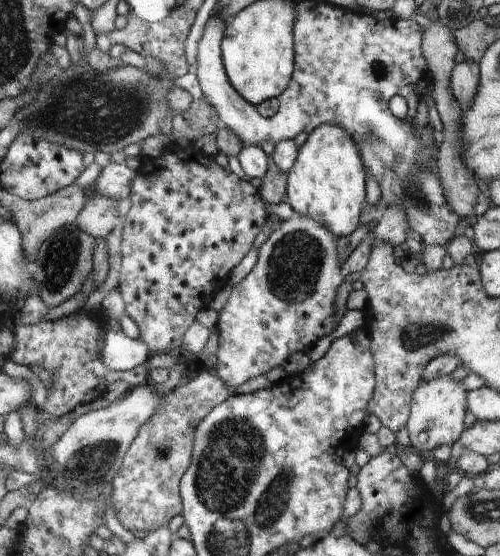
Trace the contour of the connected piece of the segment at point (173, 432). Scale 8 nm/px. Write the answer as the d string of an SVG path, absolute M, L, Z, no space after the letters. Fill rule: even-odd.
M203 370L197 377L174 387L166 401L138 431L133 445L122 459L119 473L113 477L110 499L116 518L125 529L158 530L182 513L181 481L190 467L194 431L211 409L227 400L231 393L213 370Z

